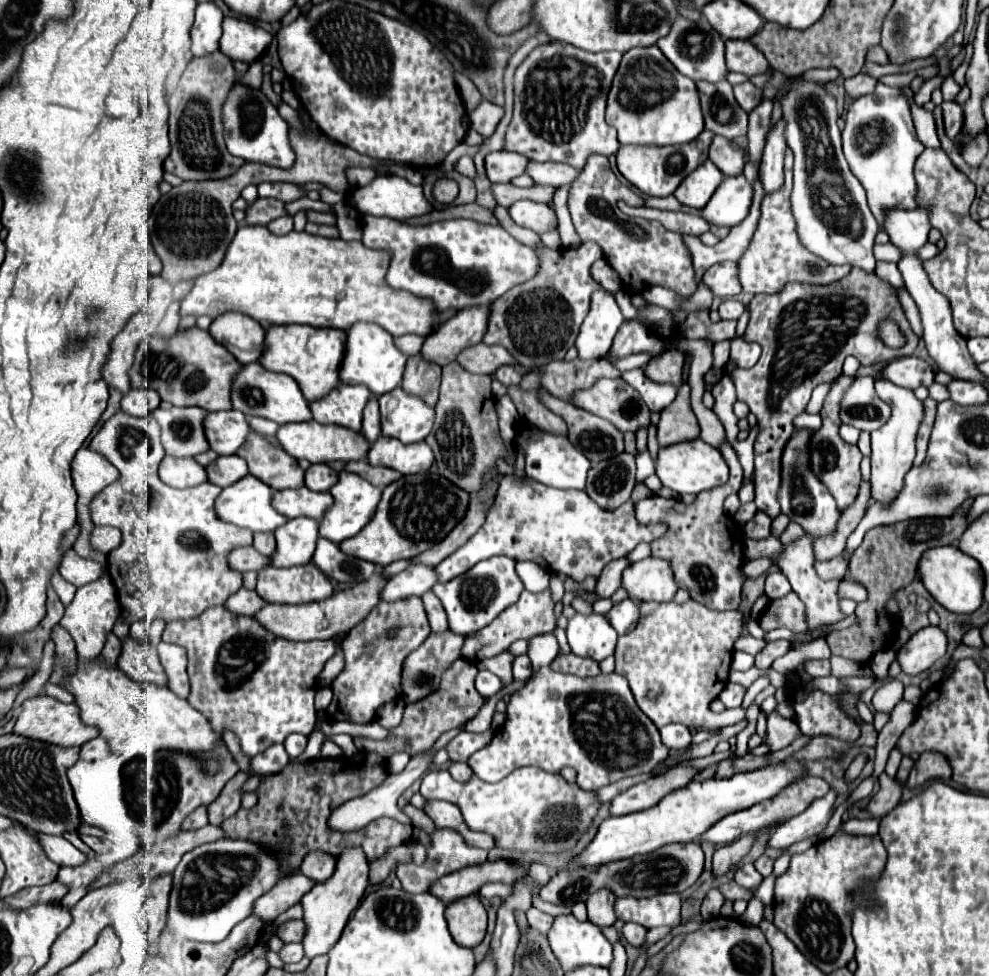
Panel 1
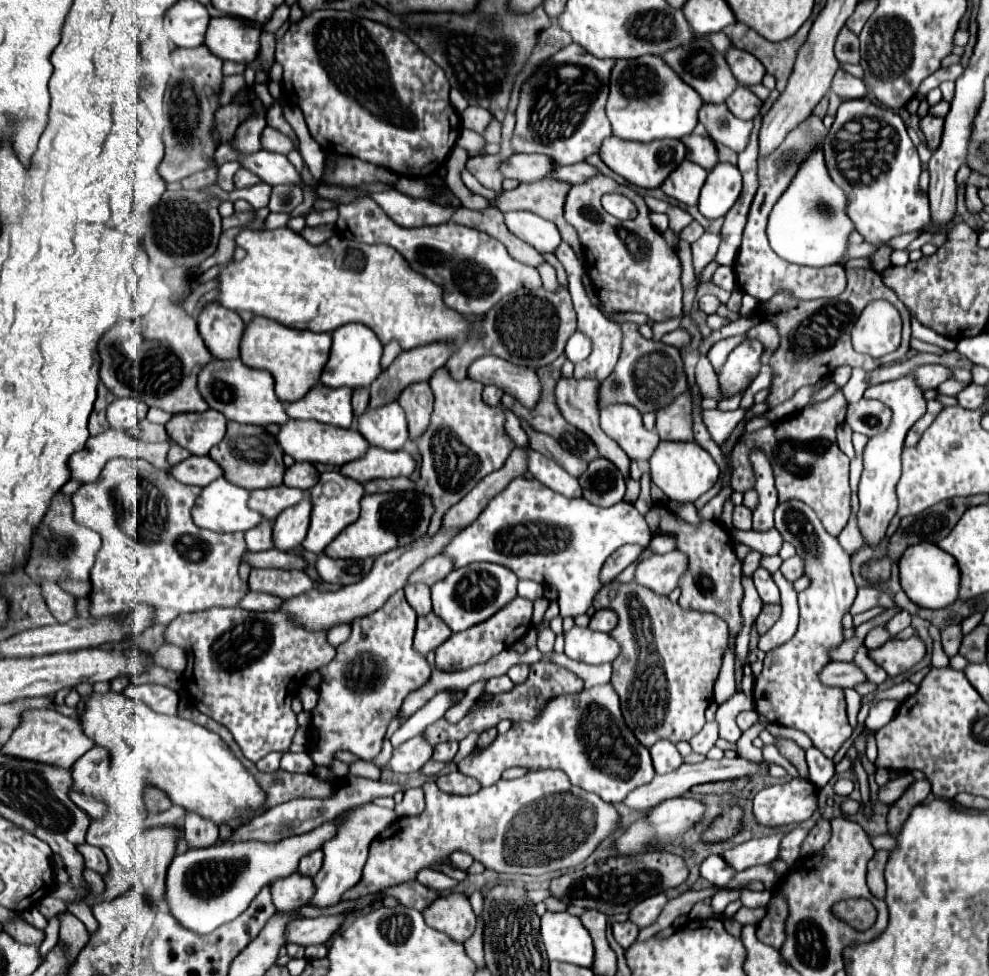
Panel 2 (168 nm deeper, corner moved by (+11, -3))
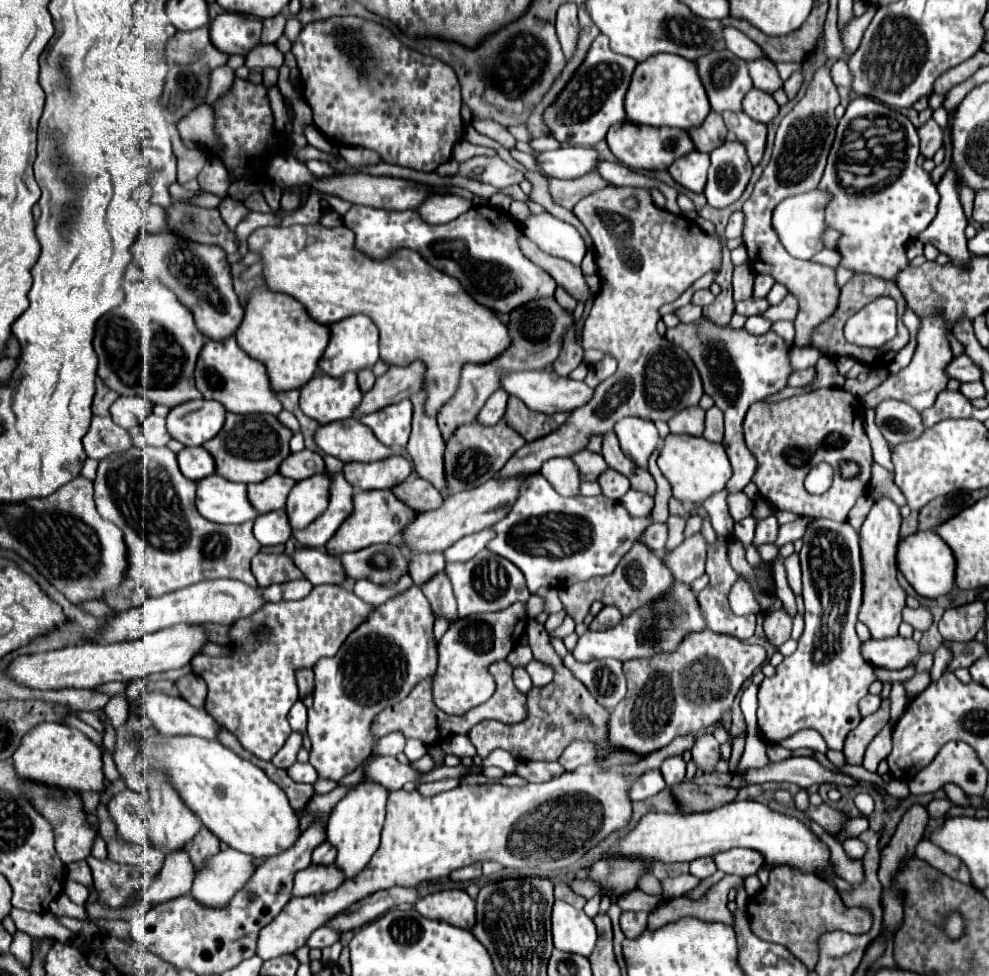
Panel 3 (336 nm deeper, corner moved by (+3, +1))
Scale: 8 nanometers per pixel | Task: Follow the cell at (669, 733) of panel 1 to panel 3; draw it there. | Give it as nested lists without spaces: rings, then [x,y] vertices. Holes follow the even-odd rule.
[[[669,757],[661,765],[661,773],[667,785],[677,785],[685,779],[685,761],[681,757]]]

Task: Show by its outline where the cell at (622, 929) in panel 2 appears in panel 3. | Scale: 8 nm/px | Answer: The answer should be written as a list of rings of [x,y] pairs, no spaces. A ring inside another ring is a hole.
[[[623,911],[621,913],[621,929],[625,933],[627,939],[637,937],[639,933],[643,933],[647,929],[647,913],[645,911]]]

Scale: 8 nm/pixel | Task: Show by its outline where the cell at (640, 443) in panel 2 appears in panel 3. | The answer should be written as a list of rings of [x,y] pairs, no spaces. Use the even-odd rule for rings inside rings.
[[[625,417],[615,425],[615,435],[623,453],[633,459],[635,465],[647,469],[647,461],[659,443],[657,427],[647,419]]]

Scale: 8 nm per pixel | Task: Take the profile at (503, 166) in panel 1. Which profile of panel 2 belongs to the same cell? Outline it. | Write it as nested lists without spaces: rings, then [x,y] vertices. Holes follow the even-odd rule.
[[[533,153],[533,155],[511,155],[509,159],[499,165],[499,173],[503,173],[505,179],[517,179],[517,181],[539,181],[547,177],[553,169],[553,161],[545,155]]]

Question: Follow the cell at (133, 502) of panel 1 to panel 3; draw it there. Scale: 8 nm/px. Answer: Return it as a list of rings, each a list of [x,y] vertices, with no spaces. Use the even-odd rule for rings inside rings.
[[[131,447],[123,453],[115,453],[113,457],[99,461],[95,477],[97,511],[103,519],[115,523],[123,531],[129,549],[127,553],[129,569],[125,581],[121,583],[119,589],[103,597],[103,601],[111,605],[117,613],[141,606],[146,598],[160,597],[205,579],[227,577],[227,579],[239,579],[253,587],[257,585],[249,565],[253,555],[259,553],[261,549],[259,541],[251,533],[253,521],[247,521],[243,525],[219,525],[203,519],[195,509],[195,489],[197,489],[195,481],[183,477],[177,465],[177,457],[169,447],[143,447],[143,449]]]

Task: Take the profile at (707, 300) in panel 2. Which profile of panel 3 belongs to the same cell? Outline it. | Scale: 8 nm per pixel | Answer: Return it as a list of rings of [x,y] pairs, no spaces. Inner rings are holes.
[[[699,289],[699,291],[693,293],[691,303],[693,303],[693,305],[699,305],[699,307],[705,307],[705,305],[709,305],[713,299],[715,299],[715,297],[713,297],[713,293],[711,293],[709,289]]]

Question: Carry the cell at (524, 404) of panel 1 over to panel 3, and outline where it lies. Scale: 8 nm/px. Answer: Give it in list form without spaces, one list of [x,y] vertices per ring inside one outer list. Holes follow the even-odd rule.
[[[587,449],[575,453],[573,461],[577,463],[577,467],[581,471],[581,481],[597,481],[599,475],[607,469],[607,463],[605,463],[603,455],[587,451]]]

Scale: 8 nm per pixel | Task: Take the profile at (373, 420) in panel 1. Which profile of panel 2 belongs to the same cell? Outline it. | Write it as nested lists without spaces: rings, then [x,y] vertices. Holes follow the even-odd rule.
[[[355,389],[353,391],[353,413],[355,417],[361,417],[363,411],[369,407],[369,389]]]

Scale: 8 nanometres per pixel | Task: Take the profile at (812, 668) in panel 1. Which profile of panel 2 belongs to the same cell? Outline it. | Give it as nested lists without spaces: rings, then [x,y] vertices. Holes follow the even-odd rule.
[[[827,663],[819,673],[819,681],[829,687],[853,687],[865,681],[865,675],[853,663]]]

